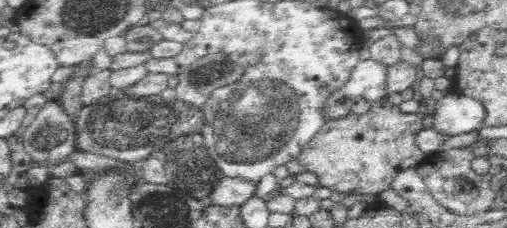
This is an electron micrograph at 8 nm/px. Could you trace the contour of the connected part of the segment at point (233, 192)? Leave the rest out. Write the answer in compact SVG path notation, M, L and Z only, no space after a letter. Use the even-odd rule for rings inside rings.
M221 176L209 201L221 205L243 205L256 195L259 179L249 179L242 176Z

